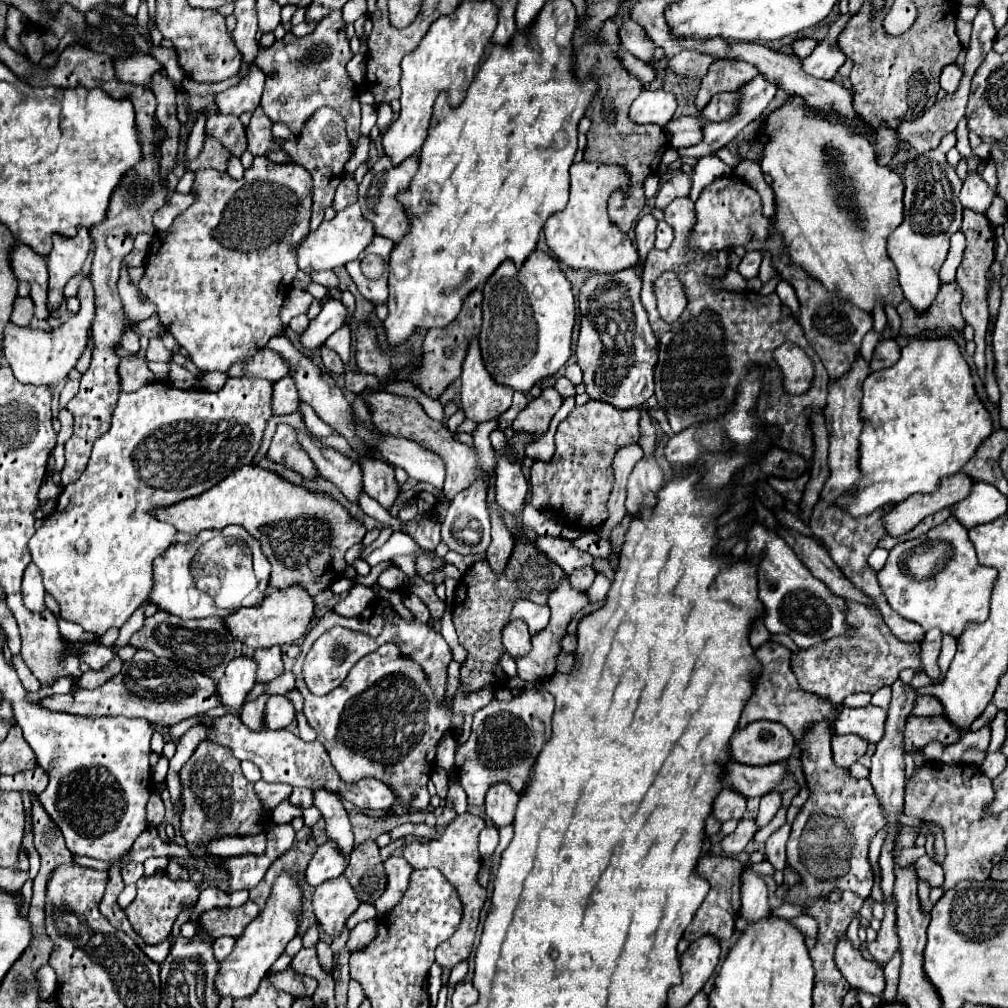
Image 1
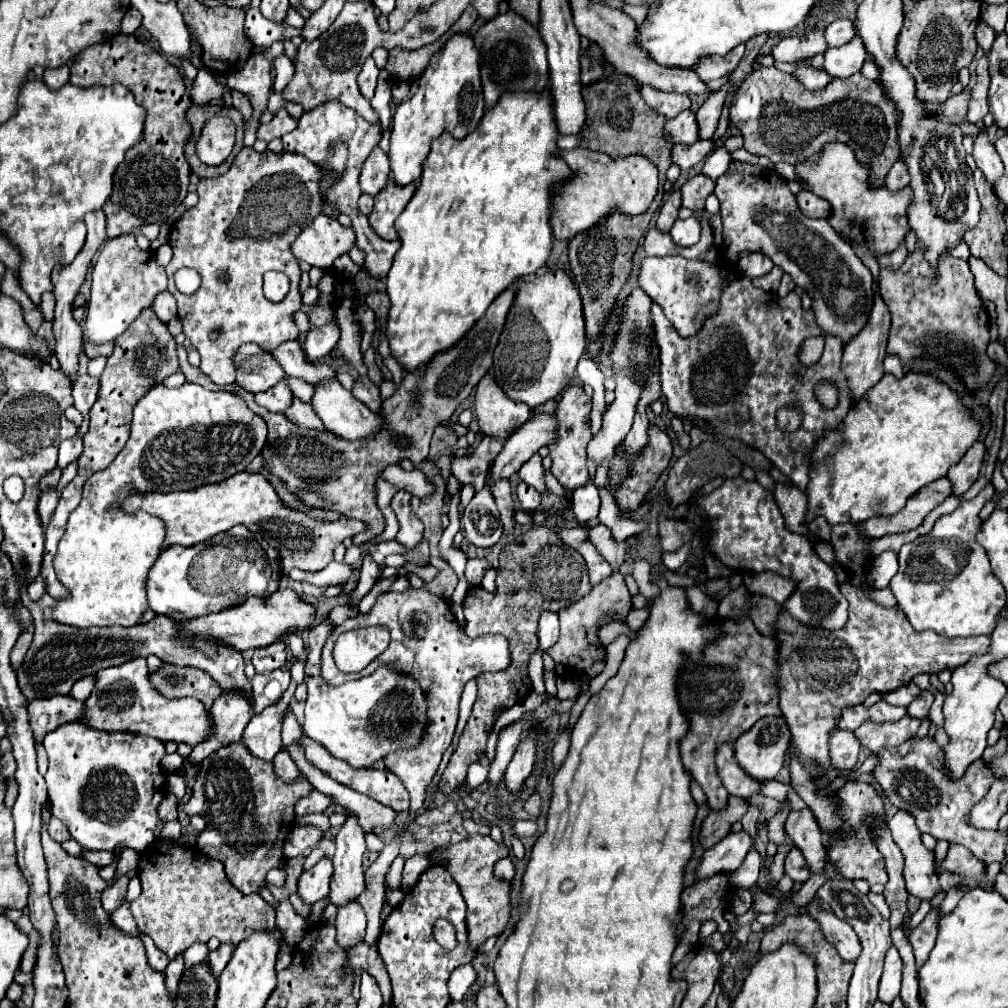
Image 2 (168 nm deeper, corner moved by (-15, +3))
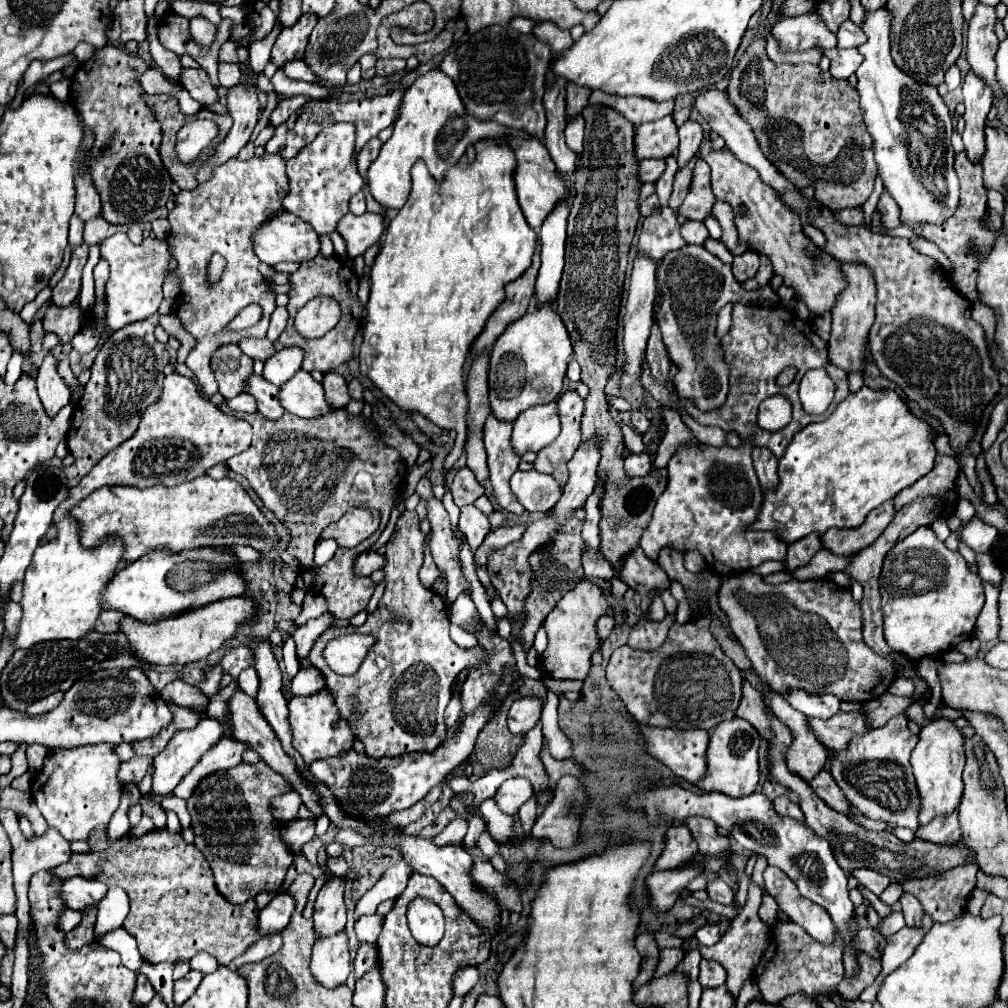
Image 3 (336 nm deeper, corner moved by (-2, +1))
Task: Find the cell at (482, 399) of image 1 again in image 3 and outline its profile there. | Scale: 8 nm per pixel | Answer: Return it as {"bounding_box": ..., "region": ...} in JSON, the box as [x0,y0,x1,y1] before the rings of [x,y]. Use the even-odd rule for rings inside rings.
{"bounding_box":[485,414,525,514],"region":[[[491,414],[485,424],[485,448],[487,448],[487,466],[489,466],[489,480],[495,490],[495,498],[505,512],[523,514],[525,508],[511,492],[509,480],[517,472],[517,464],[521,456],[511,446],[511,432],[513,426],[501,420],[495,420]]]}

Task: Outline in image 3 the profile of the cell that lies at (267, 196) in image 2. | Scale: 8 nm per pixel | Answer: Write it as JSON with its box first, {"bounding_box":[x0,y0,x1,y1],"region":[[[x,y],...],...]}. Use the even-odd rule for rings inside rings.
{"bounding_box":[169,154,287,398],"region":[[[265,154],[245,162],[231,158],[215,170],[215,176],[207,184],[199,184],[189,192],[179,192],[175,208],[169,212],[169,244],[179,262],[179,268],[169,274],[181,276],[181,296],[175,314],[197,340],[197,346],[185,364],[197,378],[205,398],[217,394],[217,384],[209,368],[211,354],[223,344],[237,344],[241,338],[265,338],[267,334],[271,312],[275,310],[275,294],[267,292],[269,282],[265,282],[257,270],[259,258],[251,250],[251,232],[255,232],[267,216],[283,212],[279,204],[283,196],[287,196],[287,174],[285,160],[279,154]],[[213,254],[221,254],[227,264],[221,278],[211,284],[207,278],[207,266]],[[249,304],[259,304],[263,308],[261,322],[245,330],[227,330],[239,310]]]}

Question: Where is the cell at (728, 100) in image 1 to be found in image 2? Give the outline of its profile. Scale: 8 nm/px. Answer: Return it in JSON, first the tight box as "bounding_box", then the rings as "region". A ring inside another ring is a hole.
{"bounding_box":[730,66,900,182],"region":[[[760,66],[736,90],[734,100],[730,104],[730,122],[742,132],[744,148],[750,154],[766,156],[774,164],[802,162],[808,154],[820,150],[820,146],[824,146],[826,142],[840,140],[848,144],[862,162],[870,162],[872,178],[876,178],[876,182],[884,182],[890,166],[900,156],[900,110],[884,96],[884,90],[876,80],[868,80],[860,72],[844,80],[838,78],[832,82],[832,86],[826,86],[824,90],[804,90],[790,74],[780,72],[774,66]]]}

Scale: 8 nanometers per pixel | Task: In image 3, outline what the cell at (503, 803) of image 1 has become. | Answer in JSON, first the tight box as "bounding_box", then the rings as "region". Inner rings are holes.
{"bounding_box":[507,696,543,736],"region":[[[525,696],[525,698],[517,698],[507,714],[507,722],[509,722],[509,730],[517,736],[525,734],[527,730],[531,730],[539,718],[541,718],[541,710],[543,710],[543,700],[539,696]]]}

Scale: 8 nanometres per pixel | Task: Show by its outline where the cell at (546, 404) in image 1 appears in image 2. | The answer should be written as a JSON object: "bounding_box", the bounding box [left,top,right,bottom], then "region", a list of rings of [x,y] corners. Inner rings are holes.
{"bounding_box":[548,386,592,490],"region":[[[568,386],[558,402],[556,408],[556,440],[552,442],[552,446],[548,446],[550,450],[550,458],[552,458],[552,474],[560,480],[560,484],[566,490],[576,490],[580,488],[586,480],[588,480],[588,470],[586,470],[586,446],[592,440],[592,434],[586,426],[586,418],[592,410],[592,400],[584,394],[582,386]]]}

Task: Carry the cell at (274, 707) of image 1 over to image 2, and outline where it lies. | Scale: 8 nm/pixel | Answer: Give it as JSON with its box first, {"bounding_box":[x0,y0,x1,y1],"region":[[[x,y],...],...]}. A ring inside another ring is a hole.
{"bounding_box":[242,684,296,762],"region":[[[292,684],[278,702],[264,708],[262,714],[252,716],[250,724],[246,726],[246,730],[242,734],[242,740],[252,750],[252,754],[256,754],[258,758],[262,758],[266,762],[272,762],[272,758],[280,752],[282,722],[286,718],[294,690],[296,690],[296,686]]]}

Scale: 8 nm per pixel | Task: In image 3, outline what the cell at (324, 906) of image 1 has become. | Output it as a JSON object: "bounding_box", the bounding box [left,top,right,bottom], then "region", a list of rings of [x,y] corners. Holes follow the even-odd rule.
{"bounding_box":[311,932,351,988],"region":[[[347,932],[329,936],[329,940],[317,940],[311,956],[311,974],[315,982],[325,988],[337,988],[345,984],[351,972],[351,958],[347,948]]]}

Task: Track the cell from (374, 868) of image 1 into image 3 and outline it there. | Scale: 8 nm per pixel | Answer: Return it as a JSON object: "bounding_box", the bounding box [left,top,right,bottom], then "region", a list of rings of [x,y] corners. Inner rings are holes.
{"bounding_box":[325,856,349,874],"region":[[[337,856],[337,858],[327,858],[325,868],[327,868],[329,872],[333,872],[333,874],[345,874],[349,866],[347,866],[347,862],[345,862],[341,856]]]}

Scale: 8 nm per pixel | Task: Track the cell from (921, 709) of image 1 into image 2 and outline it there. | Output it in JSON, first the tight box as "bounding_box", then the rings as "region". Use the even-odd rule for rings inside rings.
{"bounding_box":[908,692,934,718],"region":[[[920,692],[920,696],[914,698],[912,704],[908,706],[908,714],[916,716],[916,718],[926,718],[928,712],[930,712],[932,702],[934,702],[934,698],[930,696],[930,692]]]}

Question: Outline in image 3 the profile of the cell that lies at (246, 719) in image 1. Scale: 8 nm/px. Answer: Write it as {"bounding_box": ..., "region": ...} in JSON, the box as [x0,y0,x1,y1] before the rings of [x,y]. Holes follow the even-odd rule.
{"bounding_box":[239,666,259,696],"region":[[[249,666],[245,668],[241,674],[239,674],[239,684],[241,684],[241,690],[249,696],[255,696],[257,688],[259,688],[259,678],[257,678],[257,672]]]}

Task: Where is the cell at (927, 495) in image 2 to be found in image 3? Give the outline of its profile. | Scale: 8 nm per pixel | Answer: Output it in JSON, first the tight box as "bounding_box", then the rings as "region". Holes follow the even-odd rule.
{"bounding_box":[821,500,895,556],"region":[[[893,500],[887,504],[881,504],[867,516],[867,520],[859,528],[851,528],[843,532],[841,528],[831,528],[821,536],[821,548],[837,554],[837,556],[855,556],[859,550],[867,548],[871,542],[877,540],[877,536],[887,528],[887,524],[893,520],[895,508]]]}

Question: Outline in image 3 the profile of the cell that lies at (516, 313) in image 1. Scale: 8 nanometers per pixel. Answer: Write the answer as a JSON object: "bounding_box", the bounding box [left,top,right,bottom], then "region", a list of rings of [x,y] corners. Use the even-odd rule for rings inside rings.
{"bounding_box":[489,306,573,422],"region":[[[551,306],[527,312],[499,336],[491,350],[489,368],[489,402],[497,420],[515,422],[519,412],[553,402],[563,388],[567,364],[573,356],[565,324]]]}

